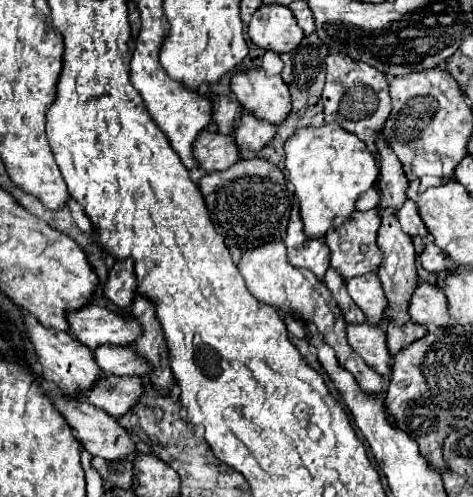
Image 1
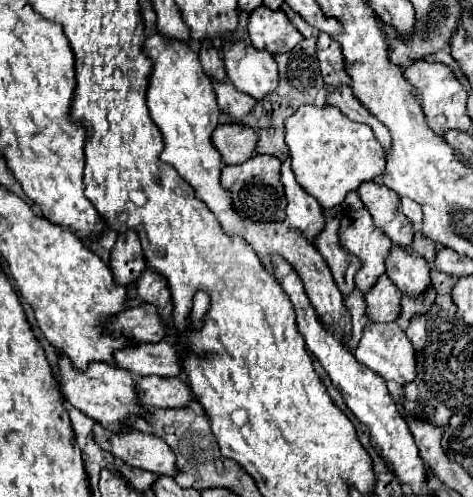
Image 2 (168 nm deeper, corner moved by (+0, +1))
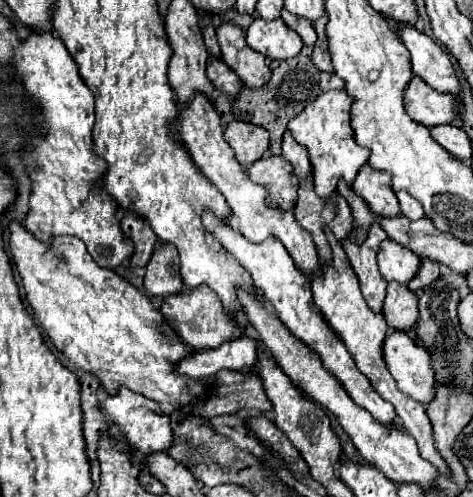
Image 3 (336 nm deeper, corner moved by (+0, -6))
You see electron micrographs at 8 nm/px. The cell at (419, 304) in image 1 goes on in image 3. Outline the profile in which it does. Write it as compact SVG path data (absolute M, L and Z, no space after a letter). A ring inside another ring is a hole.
M383 240L379 246L379 270L385 280L395 280L399 284L409 284L411 278L417 276L421 258L415 256L411 250L403 248L401 244L395 244L393 240Z

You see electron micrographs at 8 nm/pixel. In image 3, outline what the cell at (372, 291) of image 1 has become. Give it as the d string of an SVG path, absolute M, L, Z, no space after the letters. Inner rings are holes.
M395 282L387 284L387 296L383 302L383 316L389 330L411 330L417 316L417 296L405 286Z

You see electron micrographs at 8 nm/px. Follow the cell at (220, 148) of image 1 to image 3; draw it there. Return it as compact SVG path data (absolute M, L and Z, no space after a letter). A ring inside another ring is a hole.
M231 122L225 130L225 140L233 148L237 162L243 166L259 160L269 148L267 130L245 122Z

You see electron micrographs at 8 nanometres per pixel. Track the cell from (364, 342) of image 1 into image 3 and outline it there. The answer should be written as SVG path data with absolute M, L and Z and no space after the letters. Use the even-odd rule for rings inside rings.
M391 332L385 336L381 350L387 370L405 396L423 404L435 398L435 376L431 372L429 352L425 348L411 342L403 332Z

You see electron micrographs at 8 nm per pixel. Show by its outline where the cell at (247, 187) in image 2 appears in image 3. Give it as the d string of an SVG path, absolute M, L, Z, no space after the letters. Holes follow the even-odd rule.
M281 156L259 158L245 172L249 180L265 186L269 208L279 208L287 212L295 206L297 180L291 180L291 168L287 168L287 162Z

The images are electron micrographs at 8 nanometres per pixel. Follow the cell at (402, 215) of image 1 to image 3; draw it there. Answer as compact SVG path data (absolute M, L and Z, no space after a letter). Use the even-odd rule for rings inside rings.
M397 192L399 204L401 204L401 212L403 216L407 216L409 220L419 220L421 216L425 216L423 208L419 208L419 202L411 200L411 196L407 196L407 192Z

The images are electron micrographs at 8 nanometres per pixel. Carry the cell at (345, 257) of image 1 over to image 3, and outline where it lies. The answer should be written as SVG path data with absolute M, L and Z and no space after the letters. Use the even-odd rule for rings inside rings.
M373 222L367 228L367 236L361 244L357 242L357 238L353 234L349 234L341 242L343 250L349 258L349 264L359 278L361 292L373 312L381 312L381 304L385 298L385 286L387 286L387 280L381 276L381 272L377 268L377 250L383 240L387 240L383 226L379 222Z

